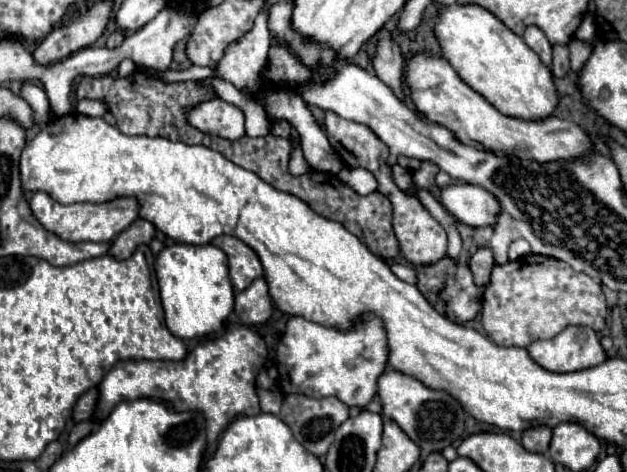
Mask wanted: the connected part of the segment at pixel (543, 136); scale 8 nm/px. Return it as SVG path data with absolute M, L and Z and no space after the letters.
M425 52L405 56L405 82L409 86L409 94L415 108L429 122L451 130L461 144L481 144L485 150L503 152L507 156L517 158L531 158L535 162L569 160L591 152L589 136L575 122L561 120L555 116L547 116L543 120L521 120L501 114L481 94L471 90L445 58L431 56Z

